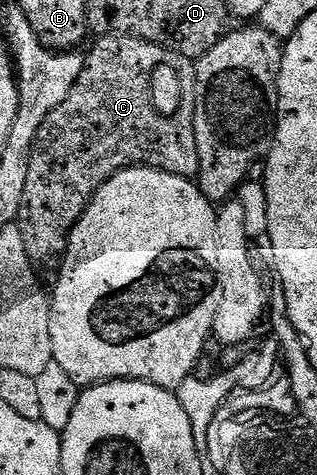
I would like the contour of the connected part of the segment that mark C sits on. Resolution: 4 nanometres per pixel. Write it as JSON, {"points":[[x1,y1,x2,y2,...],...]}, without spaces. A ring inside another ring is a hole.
{"points":[[104,34,85,55,86,66,80,72,68,100,60,104,44,120,40,132,30,149,28,180,20,204,16,225,24,236,24,248,35,267,61,267,66,246,74,225,82,219,86,205,113,174,129,170,132,166,150,166,181,178,197,179,200,156,196,152,194,131,194,96,186,96,180,112,162,112,154,100,154,78,158,66,170,58,170,50,154,42,133,38,127,34]]}

